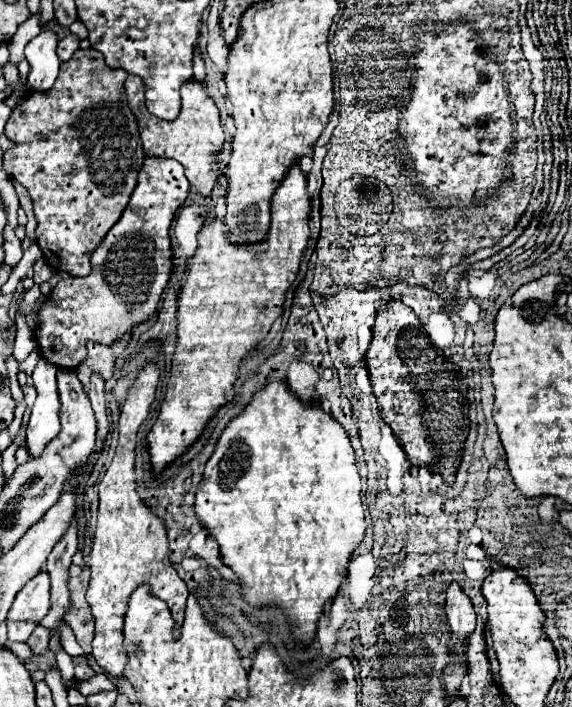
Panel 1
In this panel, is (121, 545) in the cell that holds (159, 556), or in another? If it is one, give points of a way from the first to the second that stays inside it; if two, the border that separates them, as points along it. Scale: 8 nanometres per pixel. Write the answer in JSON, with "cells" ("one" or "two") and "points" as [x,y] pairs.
{"cells":"one","points":[[160,547]]}

